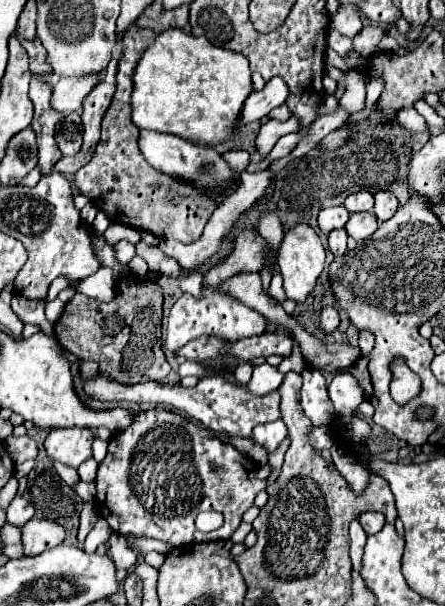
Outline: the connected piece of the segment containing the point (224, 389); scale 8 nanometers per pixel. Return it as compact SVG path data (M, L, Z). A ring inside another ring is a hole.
M98 376L96 380L84 382L84 388L90 396L100 398L100 400L126 400L126 402L152 402L152 404L166 404L170 408L176 408L180 412L186 412L188 416L192 416L194 420L198 420L200 424L204 424L204 428L212 430L214 434L218 434L220 438L250 438L252 428L264 422L272 422L274 418L280 418L280 410L278 410L278 392L272 392L268 396L256 398L250 394L244 394L246 400L236 404L236 390L244 390L244 388L236 388L230 382L226 382L220 376L208 376L202 378L194 388L184 388L182 384L160 384L160 382L146 382L146 384L134 384L134 386L122 386L106 376Z

